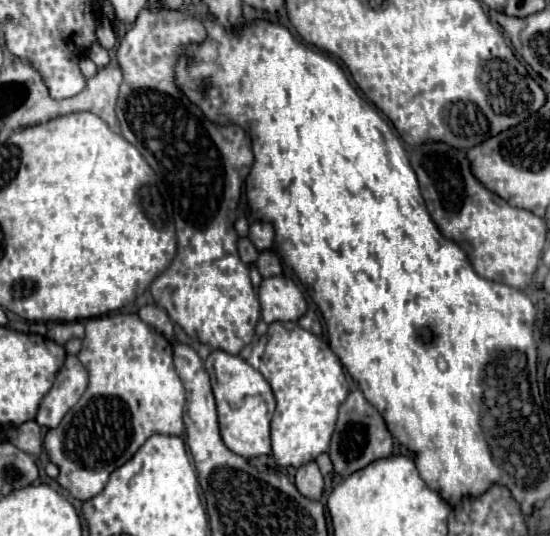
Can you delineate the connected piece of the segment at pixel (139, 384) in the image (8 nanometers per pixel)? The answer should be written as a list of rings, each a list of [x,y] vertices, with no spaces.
[[[114,313],[106,317],[88,319],[86,337],[82,341],[78,359],[88,369],[88,387],[78,399],[78,403],[64,415],[62,423],[46,433],[44,449],[52,463],[56,463],[60,469],[60,475],[56,479],[58,485],[64,487],[74,499],[86,501],[104,489],[110,473],[116,467],[124,465],[150,435],[182,435],[186,391],[172,363],[170,341],[162,333],[152,329],[148,323],[144,323],[138,313]]]

